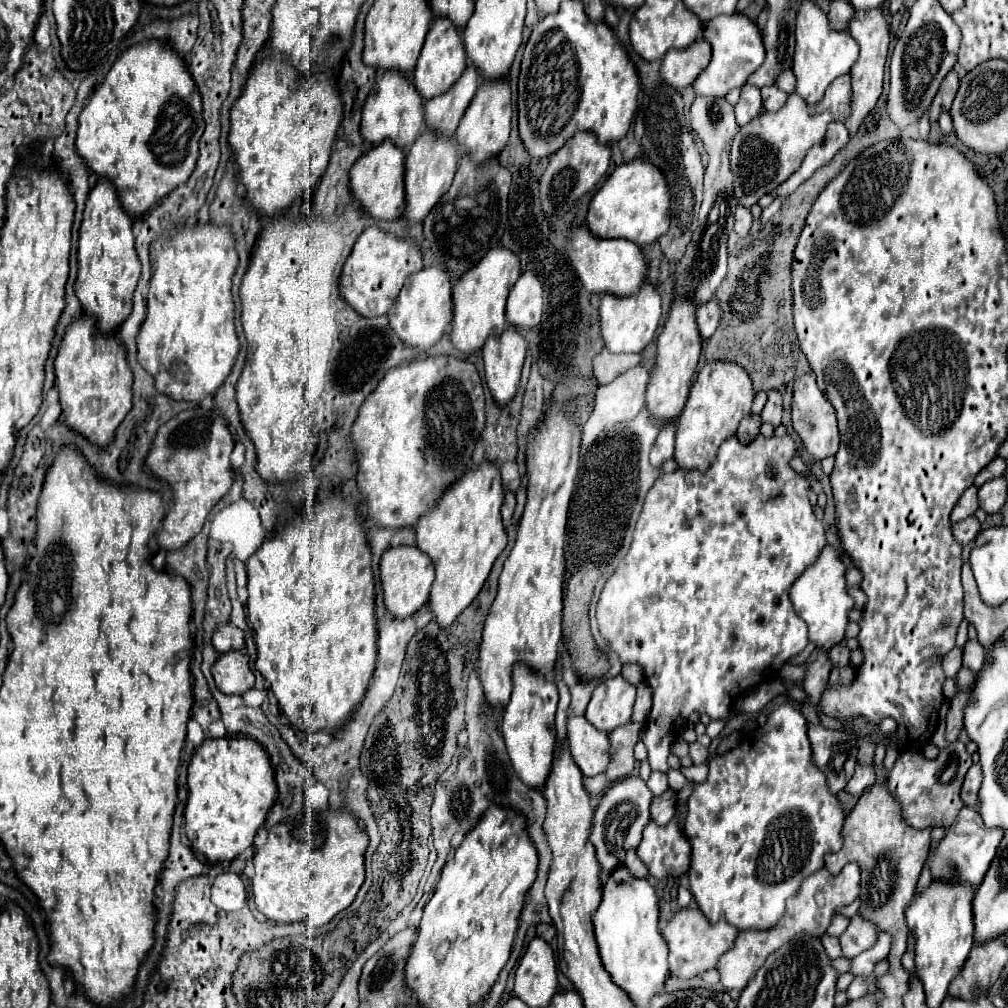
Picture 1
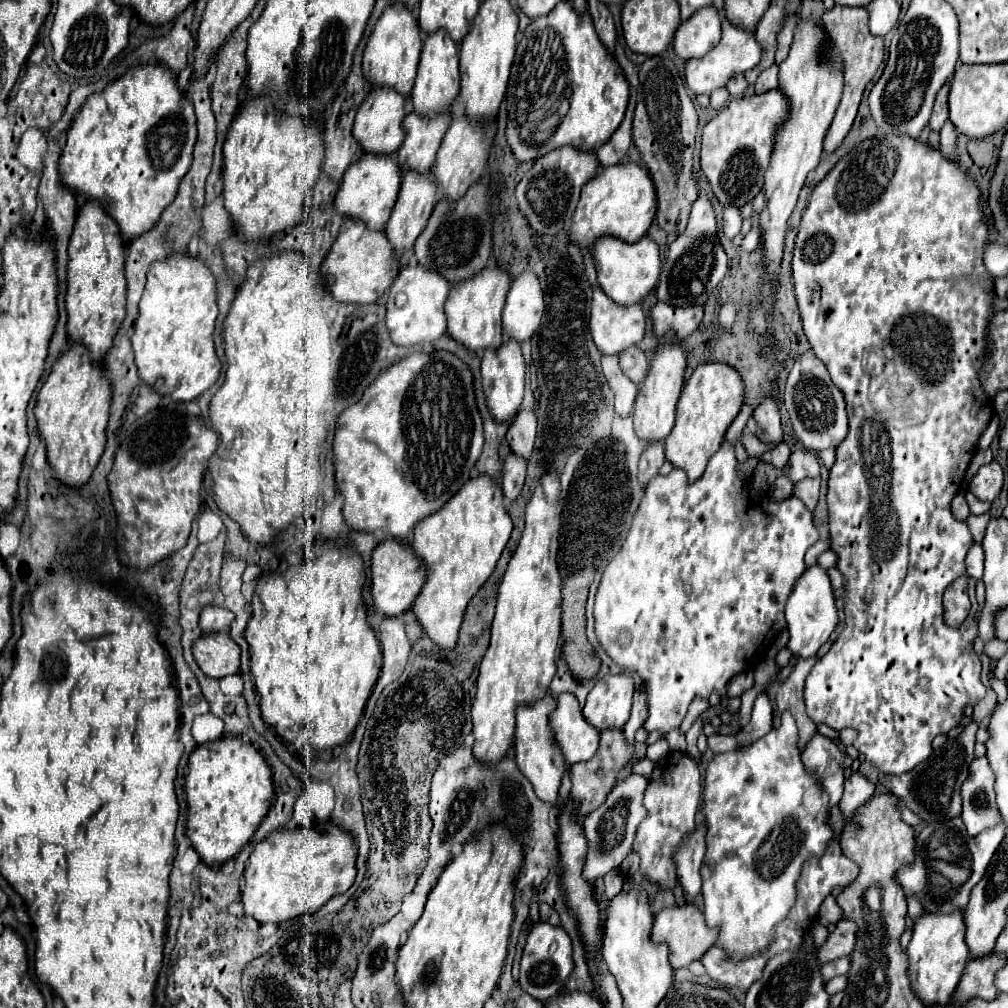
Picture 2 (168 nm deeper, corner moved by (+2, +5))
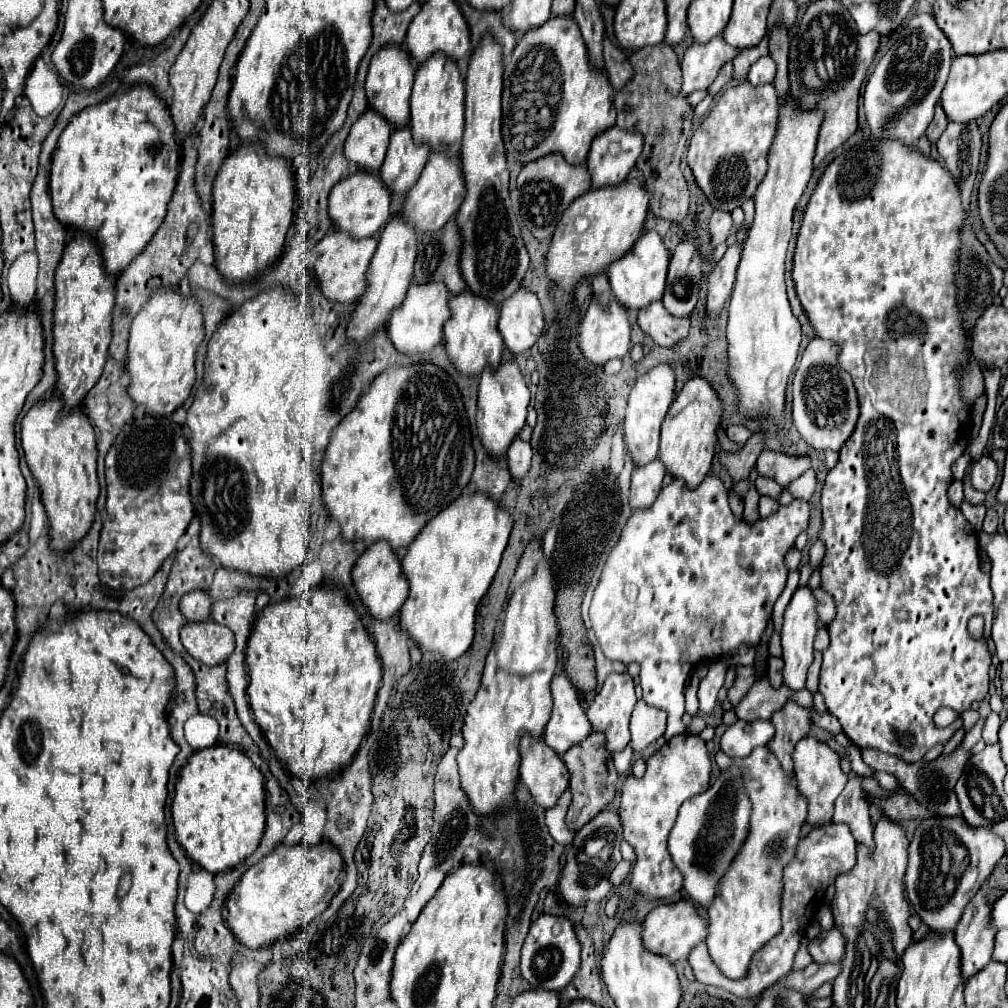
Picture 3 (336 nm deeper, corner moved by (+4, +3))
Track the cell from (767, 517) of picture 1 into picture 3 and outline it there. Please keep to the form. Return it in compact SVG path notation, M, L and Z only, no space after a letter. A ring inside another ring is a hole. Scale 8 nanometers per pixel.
M710 473L694 491L690 491L682 479L674 479L670 485L662 487L662 491L660 491L658 499L654 501L654 505L650 505L646 509L636 509L632 513L632 517L628 519L628 523L626 523L616 547L608 555L608 561L606 561L604 571L600 575L600 583L598 583L596 591L594 591L594 599L592 599L592 605L590 605L590 621L592 621L592 629L596 633L596 639L598 639L600 647L602 647L602 653L610 661L622 661L624 665L628 665L628 663L638 663L640 665L640 687L644 691L642 699L650 707L656 707L656 709L668 713L668 729L676 727L678 733L684 731L684 725L680 723L680 717L684 715L686 679L694 673L698 663L716 661L716 659L720 661L726 655L730 655L734 649L738 649L740 645L754 647L754 645L760 643L760 637L764 635L764 631L768 627L768 621L770 621L770 615L772 615L772 605L780 597L780 593L784 591L784 585L786 585L788 567L784 563L784 557L794 547L794 541L798 539L798 535L808 531L808 515L810 515L808 503L804 503L800 499L794 499L788 507L780 507L778 513L774 513L774 515L770 515L766 519L760 519L754 525L738 521L732 515L730 507L728 507L726 487L724 487L722 479L718 475Z

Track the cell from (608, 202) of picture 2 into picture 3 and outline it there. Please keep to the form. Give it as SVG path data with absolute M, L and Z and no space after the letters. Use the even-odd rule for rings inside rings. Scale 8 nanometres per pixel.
M628 179L616 187L590 189L574 199L556 225L550 251L546 255L546 269L552 281L570 289L582 277L602 273L614 259L622 257L640 237L650 209L650 191L638 179Z

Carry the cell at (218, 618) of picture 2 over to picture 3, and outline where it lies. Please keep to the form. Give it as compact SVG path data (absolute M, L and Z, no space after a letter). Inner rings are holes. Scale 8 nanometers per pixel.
M194 591L188 593L182 603L180 603L180 611L188 621L194 623L202 623L202 621L210 621L210 609L212 609L212 601L208 597L208 593L204 591Z

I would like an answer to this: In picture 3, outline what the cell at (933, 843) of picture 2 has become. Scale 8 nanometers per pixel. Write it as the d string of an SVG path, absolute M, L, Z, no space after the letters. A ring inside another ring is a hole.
M930 817L918 825L908 847L908 865L904 873L906 899L930 931L954 931L964 907L990 877L1004 853L1004 841L990 833L990 829L968 827L962 817Z

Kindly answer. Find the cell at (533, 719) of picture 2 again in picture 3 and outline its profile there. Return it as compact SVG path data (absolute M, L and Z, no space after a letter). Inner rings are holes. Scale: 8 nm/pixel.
M522 737L520 741L520 781L528 787L538 805L550 809L568 787L564 761L542 741L542 737Z

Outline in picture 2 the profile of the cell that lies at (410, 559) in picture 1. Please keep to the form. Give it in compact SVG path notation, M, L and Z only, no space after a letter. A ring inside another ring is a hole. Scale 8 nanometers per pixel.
M384 539L376 545L372 553L372 599L376 611L384 615L400 615L408 611L420 593L420 587L424 585L424 563L412 555L412 549L408 545L402 545L396 539Z

